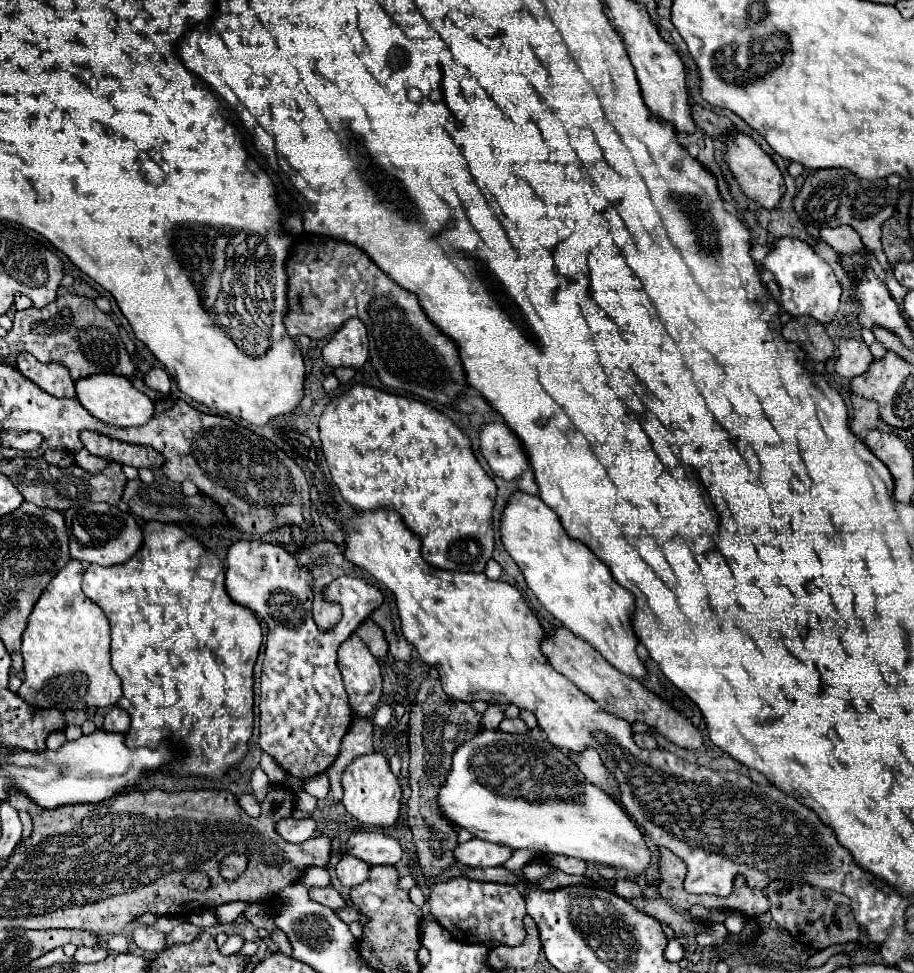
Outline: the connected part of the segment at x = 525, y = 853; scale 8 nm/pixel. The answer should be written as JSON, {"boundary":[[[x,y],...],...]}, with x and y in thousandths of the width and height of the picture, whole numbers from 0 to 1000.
{"boundary":[[[569,873],[563,874],[557,884],[553,886],[551,891],[559,896],[567,896],[571,893],[573,888],[581,886],[588,881],[588,878],[583,874]]]}

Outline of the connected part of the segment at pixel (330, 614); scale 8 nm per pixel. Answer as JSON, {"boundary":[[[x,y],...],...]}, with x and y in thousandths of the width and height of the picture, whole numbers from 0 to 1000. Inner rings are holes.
{"boundary":[[[353,604],[347,606],[347,615],[342,610],[342,617],[347,617],[347,631],[342,631],[342,637],[349,643],[349,647],[362,647],[364,643],[369,643],[369,639],[373,637],[373,623],[356,617]]]}

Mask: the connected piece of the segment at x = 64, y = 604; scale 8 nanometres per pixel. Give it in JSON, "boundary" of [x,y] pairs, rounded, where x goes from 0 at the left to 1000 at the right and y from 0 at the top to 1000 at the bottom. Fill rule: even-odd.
{"boundary":[[[78,576],[49,604],[40,617],[32,641],[25,650],[23,672],[27,678],[27,697],[21,707],[21,715],[38,728],[67,728],[67,730],[95,730],[95,728],[117,728],[126,726],[132,717],[132,699],[121,687],[121,645],[113,627],[102,621],[89,606],[91,582],[84,576]]]}

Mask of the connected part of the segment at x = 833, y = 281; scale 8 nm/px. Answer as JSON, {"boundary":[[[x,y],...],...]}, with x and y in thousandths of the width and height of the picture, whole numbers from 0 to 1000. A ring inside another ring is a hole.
{"boundary":[[[850,245],[844,259],[835,265],[833,273],[841,277],[852,296],[854,296],[854,317],[865,323],[865,327],[872,325],[887,325],[896,333],[909,333],[916,319],[918,319],[918,306],[920,306],[920,292],[911,280],[911,275],[892,261],[892,257],[876,247],[870,245]]]}

